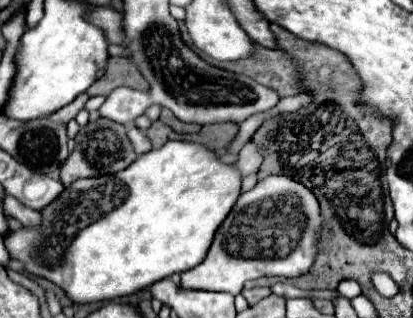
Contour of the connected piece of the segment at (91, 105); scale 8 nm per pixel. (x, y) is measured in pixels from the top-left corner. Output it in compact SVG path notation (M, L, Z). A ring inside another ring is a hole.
M95 96L95 98L89 98L89 100L87 100L85 110L89 112L89 122L93 122L93 120L97 120L97 118L99 118L97 108L99 108L103 102L105 102L105 98L103 98L103 96Z

